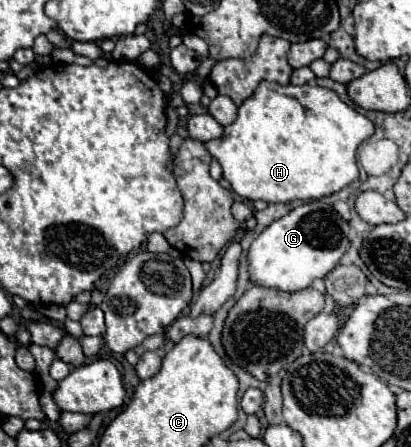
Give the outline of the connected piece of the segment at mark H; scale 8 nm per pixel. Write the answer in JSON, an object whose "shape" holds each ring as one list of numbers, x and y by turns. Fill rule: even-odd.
{"shape":[[260,82,260,86,254,90,252,98,244,100,242,106,238,108,238,118,234,120,234,124,224,128,224,134,216,140,206,142,208,152,222,164,224,170,224,178,232,184,232,190,246,198,246,200,264,200,264,202,292,202,292,200,320,200,322,196,330,196,334,192,340,192,344,186,352,184,354,180,358,180,358,166,356,166,356,148,374,134,374,124,362,116,356,108,348,106,346,102,340,100,340,96,330,90,330,88,322,88,318,84,302,84,302,86,294,86,294,84,276,84,276,82]]}

